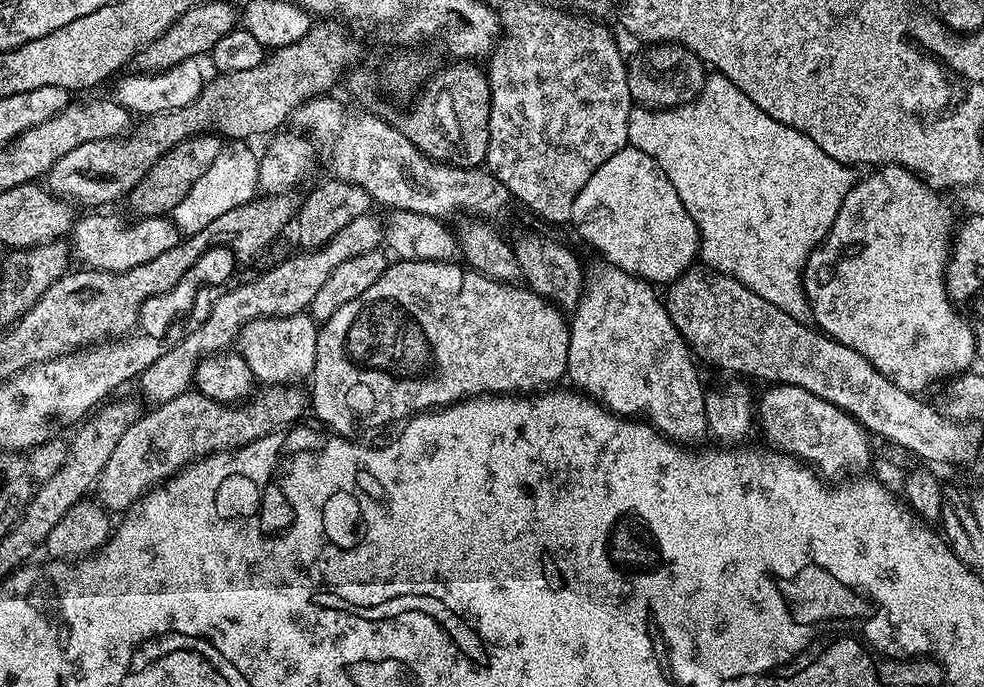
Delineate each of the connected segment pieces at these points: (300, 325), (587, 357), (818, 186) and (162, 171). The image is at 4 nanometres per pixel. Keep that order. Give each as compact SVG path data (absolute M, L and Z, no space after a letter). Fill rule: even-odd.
M311 315L259 316L240 331L238 351L246 358L253 377L261 383L291 384L311 377L316 357L317 321Z
M601 262L591 269L587 269L584 278L584 292L580 296L578 306L571 313L570 327L568 329L568 371L567 379L573 380L575 387L583 392L585 396L592 397L593 400L601 403L610 411L618 416L626 416L629 418L643 418L645 421L651 422L659 432L663 432L665 436L679 442L684 446L692 446L695 440L700 440L703 436L709 435L708 419L706 418L706 406L704 405L704 394L706 384L700 381L700 372L696 369L696 364L692 361L694 357L693 349L690 347L683 334L674 326L674 322L670 318L665 301L656 297L657 289L649 284L647 280L641 280L640 277L627 272L609 262Z
M719 74L709 75L705 79L700 97L688 104L659 110L643 106L633 107L628 127L628 142L631 147L650 154L650 158L654 158L654 162L663 170L666 178L670 178L674 190L678 190L678 198L682 198L682 206L686 206L690 218L694 218L696 229L700 231L698 256L707 267L715 268L718 272L732 276L738 282L746 285L754 294L766 298L766 302L778 306L786 314L797 318L809 315L808 295L804 292L804 263L808 261L808 256L812 253L813 248L819 248L820 243L828 237L830 226L834 226L834 218L838 218L838 210L842 206L846 194L850 194L854 175L852 176L853 169L849 165L830 158L830 154L826 154L826 150L818 147L805 132L799 132L797 128L791 128L770 118L770 114L763 112L742 89L734 86L734 82L730 82L725 76Z
M216 134L188 136L178 146L171 148L162 158L158 158L148 169L148 173L134 186L126 197L126 204L136 211L137 217L164 216L171 213L178 202L199 179L210 170L210 166L221 159L221 137Z

